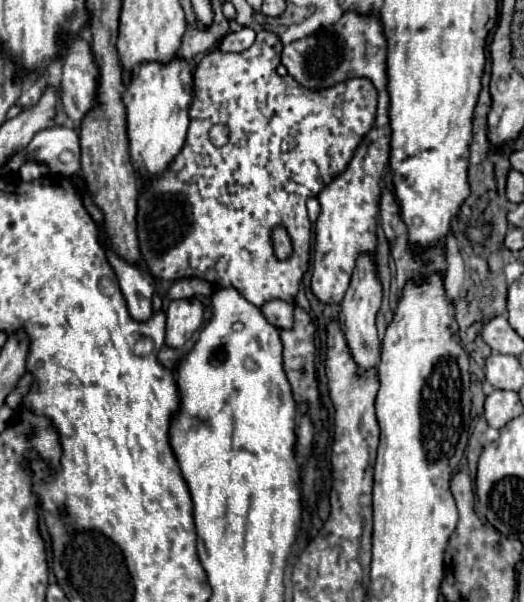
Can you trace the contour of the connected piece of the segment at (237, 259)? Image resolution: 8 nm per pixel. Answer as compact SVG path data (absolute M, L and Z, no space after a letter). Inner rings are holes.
M259 31L253 47L247 51L225 53L213 49L199 61L193 73L187 141L169 169L139 193L139 249L151 275L161 279L199 277L215 289L235 287L257 307L271 299L295 299L311 253L311 223L305 201L347 167L353 151L373 127L377 91L369 79L347 79L321 91L305 89L291 75L277 75L281 49L283 45L275 33ZM287 89L299 89L299 95L287 93ZM217 123L229 127L229 143L225 147L215 147L209 141L207 133ZM273 227L287 229L293 243L289 259L281 261L275 257L271 241Z

